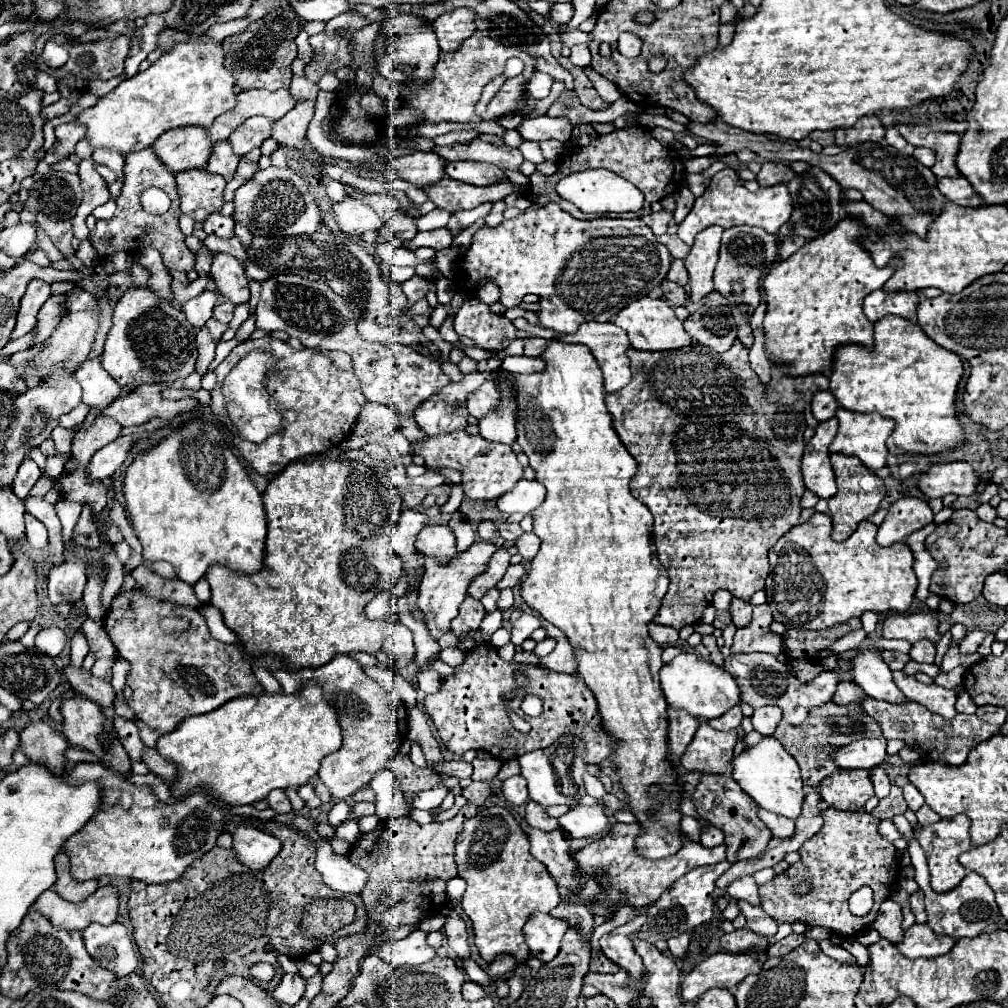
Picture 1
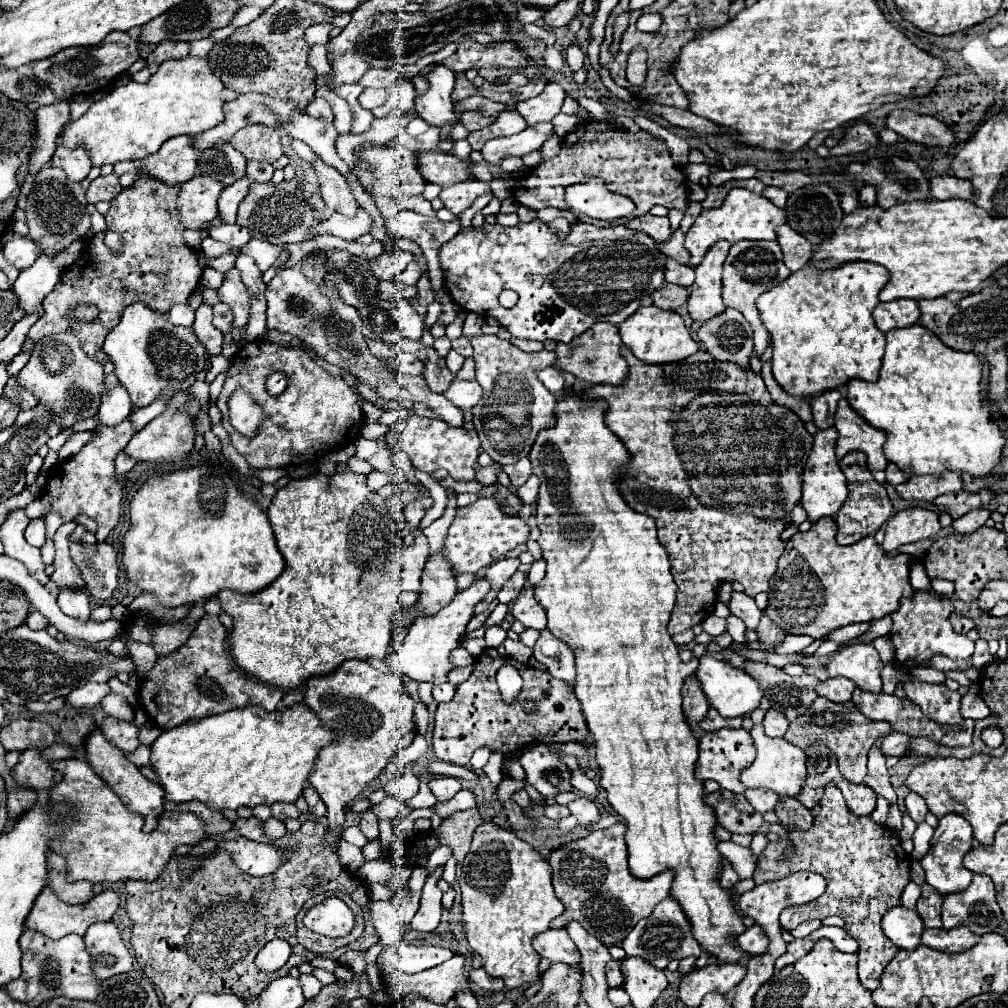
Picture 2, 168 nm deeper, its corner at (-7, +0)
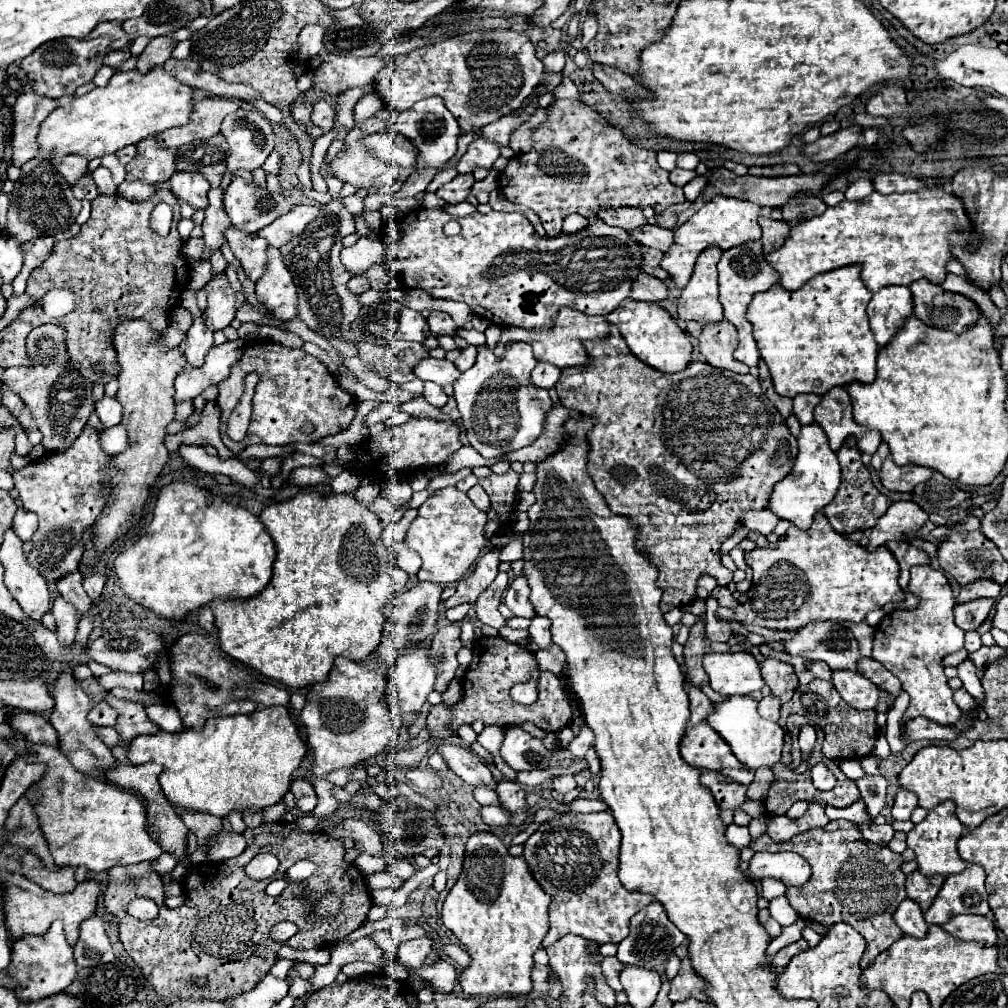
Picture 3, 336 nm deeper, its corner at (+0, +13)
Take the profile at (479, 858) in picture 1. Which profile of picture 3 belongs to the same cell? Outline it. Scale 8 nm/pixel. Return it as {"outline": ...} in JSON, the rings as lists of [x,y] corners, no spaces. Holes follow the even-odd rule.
{"outline":[[[477,832],[467,842],[467,854],[463,860],[463,872],[457,884],[447,894],[443,902],[443,924],[449,928],[461,946],[469,952],[471,964],[463,968],[459,974],[461,990],[469,996],[525,996],[531,992],[531,970],[533,970],[533,954],[541,946],[549,930],[549,894],[537,888],[533,876],[529,876],[529,868],[525,868],[525,860],[513,858],[507,852],[507,846],[499,840],[499,836],[491,832]]]}

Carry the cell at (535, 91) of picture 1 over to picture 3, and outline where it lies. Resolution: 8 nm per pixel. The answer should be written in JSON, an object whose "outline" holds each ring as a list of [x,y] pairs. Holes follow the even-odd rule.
{"outline":[[[439,96],[425,98],[417,102],[409,112],[397,114],[397,118],[387,126],[387,132],[393,136],[407,138],[415,150],[417,150],[417,162],[413,170],[421,168],[445,168],[449,160],[457,154],[457,138],[461,136],[461,128],[457,120],[453,120],[453,114],[445,108],[443,100]]]}

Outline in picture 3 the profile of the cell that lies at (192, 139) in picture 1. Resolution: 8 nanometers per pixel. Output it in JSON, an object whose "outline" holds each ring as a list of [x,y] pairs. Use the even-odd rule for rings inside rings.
{"outline":[[[155,138],[141,140],[135,158],[127,164],[127,180],[139,180],[145,184],[167,182],[175,174],[175,158],[177,150],[159,148]]]}

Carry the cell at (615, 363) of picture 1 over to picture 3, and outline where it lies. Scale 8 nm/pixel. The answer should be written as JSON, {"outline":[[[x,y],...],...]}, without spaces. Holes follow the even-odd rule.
{"outline":[[[561,308],[555,322],[553,322],[553,328],[547,330],[547,332],[525,332],[521,328],[503,328],[503,334],[501,334],[501,340],[507,342],[507,340],[513,340],[513,342],[527,342],[531,348],[533,348],[533,356],[537,362],[547,362],[547,364],[553,364],[557,368],[567,368],[567,366],[583,366],[589,362],[587,358],[587,352],[583,348],[583,342],[585,340],[605,340],[609,332],[609,322],[605,318],[597,318],[597,316],[587,316],[583,312],[577,312],[573,308]]]}

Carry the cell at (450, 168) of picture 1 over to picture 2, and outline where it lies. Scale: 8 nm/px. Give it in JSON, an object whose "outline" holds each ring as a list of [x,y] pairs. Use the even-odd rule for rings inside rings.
{"outline":[[[442,151],[418,153],[418,157],[420,157],[420,171],[424,173],[424,179],[430,183],[452,187],[460,181],[472,179],[470,159],[460,159],[452,153],[442,153]]]}

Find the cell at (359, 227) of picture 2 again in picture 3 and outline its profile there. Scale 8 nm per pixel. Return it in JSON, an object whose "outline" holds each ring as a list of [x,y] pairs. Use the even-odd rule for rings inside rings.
{"outline":[[[295,206],[287,214],[279,216],[273,224],[259,230],[257,236],[265,238],[269,242],[269,246],[281,248],[293,236],[299,236],[305,230],[305,226],[309,224],[309,220],[313,220],[313,216],[317,216],[317,212],[319,212],[317,206]]]}

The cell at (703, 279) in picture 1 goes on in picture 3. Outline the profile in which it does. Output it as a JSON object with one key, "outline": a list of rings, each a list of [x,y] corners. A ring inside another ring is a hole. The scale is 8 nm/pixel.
{"outline":[[[705,248],[697,258],[693,276],[679,298],[677,316],[681,320],[695,320],[701,324],[719,324],[723,320],[723,308],[717,300],[719,258],[719,248]]]}

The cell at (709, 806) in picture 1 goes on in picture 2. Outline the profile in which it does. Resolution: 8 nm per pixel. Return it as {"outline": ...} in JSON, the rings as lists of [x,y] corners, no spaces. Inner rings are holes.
{"outline":[[[718,789],[714,793],[706,793],[704,803],[708,803],[708,807],[714,809],[718,825],[730,833],[756,835],[756,831],[764,823],[762,815],[754,811],[754,807],[748,803],[744,795]]]}

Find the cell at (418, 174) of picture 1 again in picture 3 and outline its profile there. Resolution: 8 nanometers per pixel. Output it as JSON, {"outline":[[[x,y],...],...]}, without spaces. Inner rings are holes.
{"outline":[[[353,128],[345,138],[343,150],[327,164],[327,168],[341,182],[369,190],[373,186],[373,178],[383,174],[387,164],[377,160],[375,156],[369,156],[369,152],[361,148],[361,136],[365,136],[365,132]]]}

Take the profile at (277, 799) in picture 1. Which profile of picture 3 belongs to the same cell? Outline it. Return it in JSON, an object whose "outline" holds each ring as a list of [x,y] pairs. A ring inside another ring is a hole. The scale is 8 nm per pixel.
{"outline":[[[277,802],[275,806],[269,806],[263,810],[263,822],[265,824],[273,824],[273,822],[283,822],[283,816],[285,816],[287,808],[283,802]]]}

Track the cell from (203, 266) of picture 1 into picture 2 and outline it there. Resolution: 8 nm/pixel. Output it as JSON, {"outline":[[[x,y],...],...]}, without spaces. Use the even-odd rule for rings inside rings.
{"outline":[[[206,267],[204,269],[204,273],[202,273],[202,287],[206,289],[206,287],[210,287],[210,289],[218,289],[220,285],[222,285],[222,273],[220,271],[214,271],[214,269],[210,269],[210,267]]]}

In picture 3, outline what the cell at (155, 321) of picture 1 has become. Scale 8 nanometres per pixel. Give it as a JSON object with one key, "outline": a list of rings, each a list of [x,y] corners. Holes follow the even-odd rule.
{"outline":[[[125,320],[117,326],[115,334],[115,350],[121,364],[119,380],[119,392],[117,400],[123,406],[123,420],[121,424],[127,426],[127,438],[129,444],[125,452],[111,456],[113,470],[121,470],[123,478],[113,482],[113,488],[107,490],[107,506],[103,508],[101,516],[91,526],[93,534],[93,550],[97,552],[97,558],[107,552],[107,548],[117,542],[119,538],[125,538],[141,520],[143,506],[149,498],[149,486],[155,482],[159,472],[163,470],[169,452],[163,444],[165,438],[165,426],[173,422],[173,380],[181,372],[181,366],[187,362],[183,354],[183,346],[165,352],[163,348],[163,336],[157,338],[157,334],[147,326],[143,320]]]}

